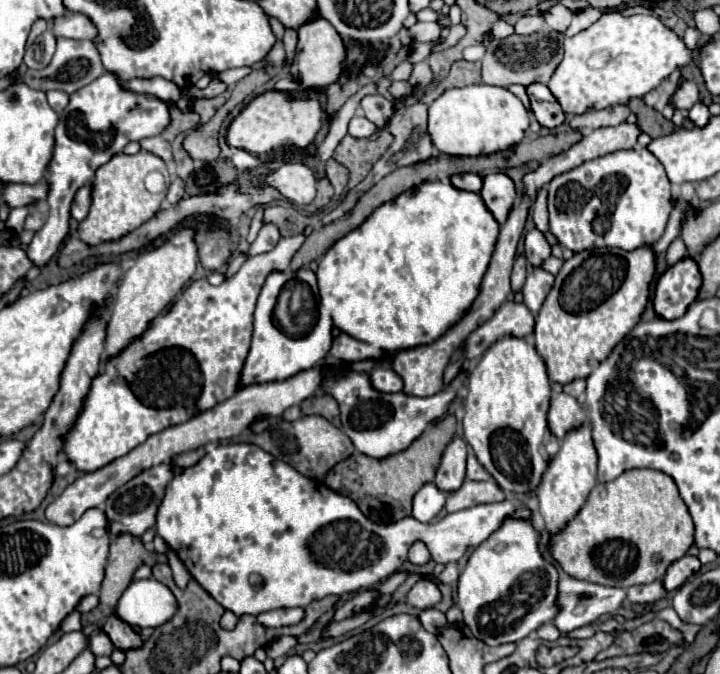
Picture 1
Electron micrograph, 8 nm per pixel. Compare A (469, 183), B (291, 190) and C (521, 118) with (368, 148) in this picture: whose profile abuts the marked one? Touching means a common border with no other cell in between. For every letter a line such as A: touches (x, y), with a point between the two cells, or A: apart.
A: apart
B: apart
C: apart

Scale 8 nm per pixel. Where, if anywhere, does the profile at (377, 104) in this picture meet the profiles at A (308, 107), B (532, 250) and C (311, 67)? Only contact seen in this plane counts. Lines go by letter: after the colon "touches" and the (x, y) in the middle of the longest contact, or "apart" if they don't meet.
A: apart
B: apart
C: apart

